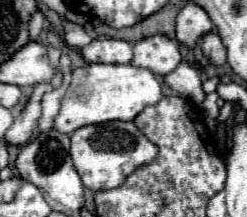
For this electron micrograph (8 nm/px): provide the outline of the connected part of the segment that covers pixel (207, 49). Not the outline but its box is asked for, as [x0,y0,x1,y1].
[201,34,225,64]

